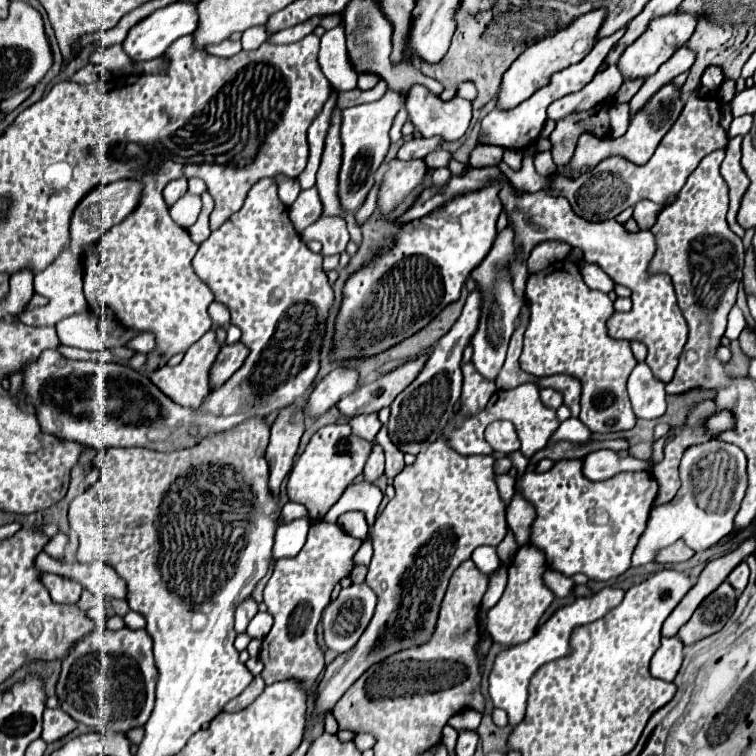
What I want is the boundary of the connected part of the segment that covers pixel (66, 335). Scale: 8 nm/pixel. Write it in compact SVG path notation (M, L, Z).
M78 314L60 321L56 326L57 335L62 344L84 348L84 350L104 350L100 342L98 324L92 314Z

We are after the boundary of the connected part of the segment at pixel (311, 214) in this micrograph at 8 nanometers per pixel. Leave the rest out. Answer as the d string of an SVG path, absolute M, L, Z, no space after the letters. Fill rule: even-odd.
M316 188L302 190L296 202L288 208L288 214L290 214L294 228L302 234L304 228L314 224L322 216L322 202L320 202L318 190Z

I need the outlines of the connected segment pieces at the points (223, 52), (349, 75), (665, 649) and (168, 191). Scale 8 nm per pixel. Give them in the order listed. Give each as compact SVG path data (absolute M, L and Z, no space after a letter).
M224 40L224 42L218 42L218 44L206 46L206 50L210 54L216 54L216 56L232 56L232 54L238 54L240 52L240 42Z
M338 26L332 30L332 42L326 44L326 38L322 36L320 42L320 52L318 52L318 64L324 73L324 76L330 80L332 88L338 92L356 88L356 72L354 66L348 60L346 54L346 40L344 40L344 28Z
M678 636L662 638L662 646L656 650L656 656L652 658L652 664L650 664L652 676L672 682L684 660L682 648L684 648L684 644L680 642Z
M176 178L176 180L168 182L166 188L164 188L164 200L166 200L166 204L172 206L180 196L186 194L186 188L188 188L186 178Z

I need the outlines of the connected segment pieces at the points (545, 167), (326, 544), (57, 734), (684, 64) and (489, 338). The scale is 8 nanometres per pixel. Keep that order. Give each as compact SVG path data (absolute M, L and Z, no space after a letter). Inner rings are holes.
M548 152L536 154L534 164L536 164L536 172L538 172L540 176L552 176L552 174L556 172L556 166L552 164L552 160L548 160Z
M324 520L310 526L308 542L298 556L280 558L274 564L274 572L264 588L264 604L274 618L270 634L262 640L260 660L264 662L262 678L266 684L280 680L296 680L306 688L308 696L316 692L316 680L324 670L324 654L316 644L316 626L322 610L330 602L330 594L342 578L354 570L354 554L362 546L362 540L352 538L338 524Z
M60 708L54 710L44 710L44 730L42 730L42 740L46 744L60 740L62 736L70 734L76 728L76 722L62 712Z
M686 44L682 48L678 48L672 54L672 58L664 66L660 66L660 70L656 74L646 78L644 86L638 90L638 94L630 102L630 114L634 116L634 112L638 112L644 106L644 100L648 100L648 96L652 96L652 92L656 92L656 88L668 84L668 80L674 80L678 74L690 70L694 60L696 60L696 52L694 50L690 50Z
M508 224L498 238L494 240L492 250L488 252L488 256L482 260L482 264L472 272L472 278L476 280L476 286L480 288L482 294L482 306L480 306L480 324L476 334L472 336L472 346L474 346L474 356L472 362L476 366L476 370L484 376L494 380L504 364L504 356L506 356L506 348L510 342L510 336L514 332L514 318L518 316L524 298L516 296L514 288L512 288L512 274L510 274L510 262L514 256L514 228L512 224Z

